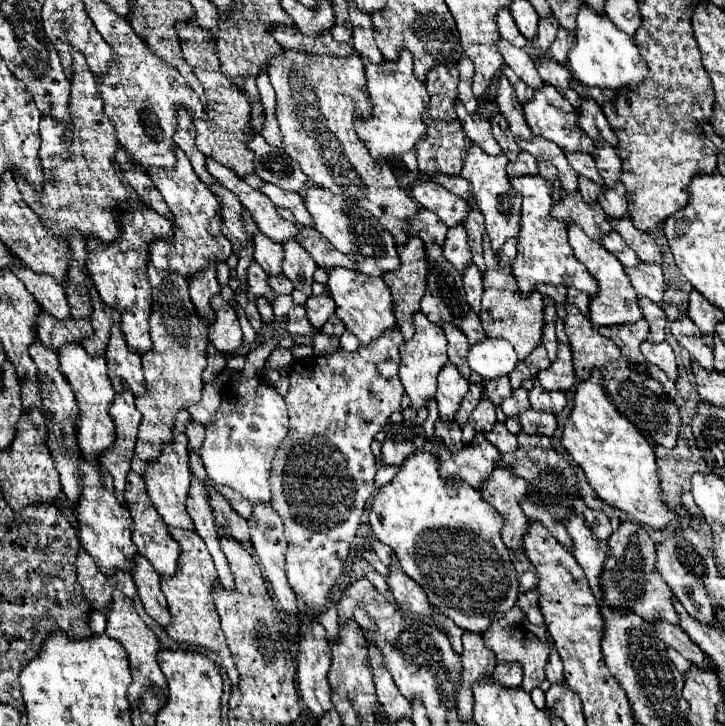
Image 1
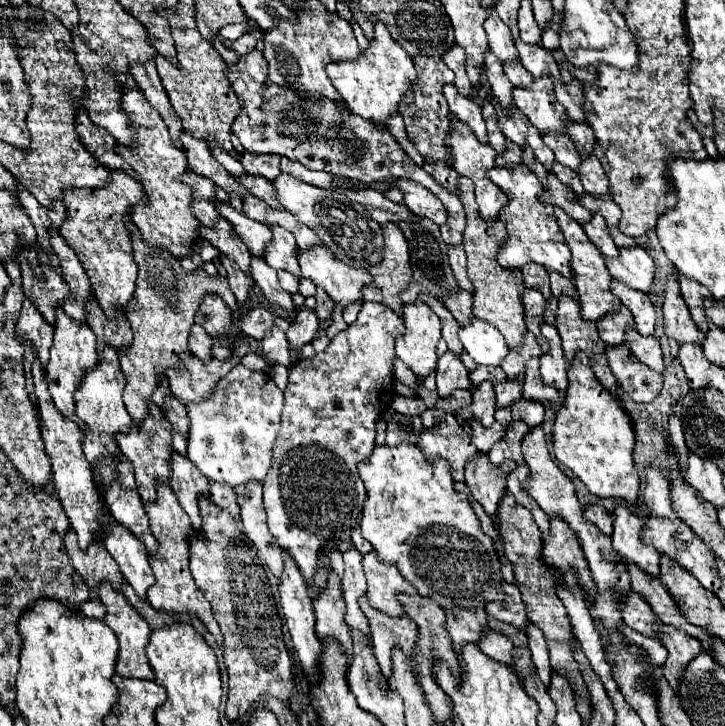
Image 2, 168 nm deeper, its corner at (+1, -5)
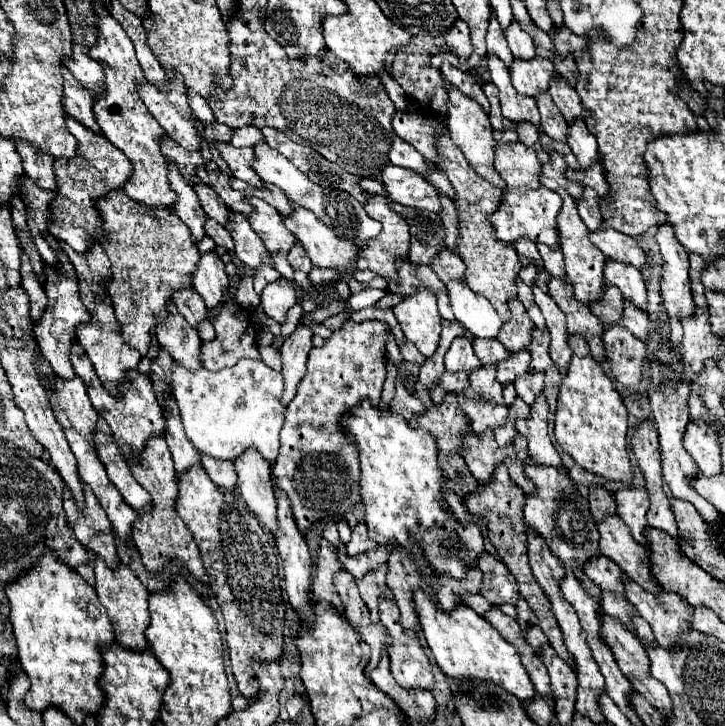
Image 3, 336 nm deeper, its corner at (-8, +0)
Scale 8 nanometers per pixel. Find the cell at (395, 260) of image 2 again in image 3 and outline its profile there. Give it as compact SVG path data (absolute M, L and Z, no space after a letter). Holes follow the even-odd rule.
M368 193L368 203L364 203L364 211L368 213L368 217L374 217L376 221L380 221L384 225L382 233L374 239L368 239L362 247L360 247L360 253L358 253L358 261L356 261L356 267L362 267L362 269L370 269L374 273L378 273L380 277L384 279L392 279L396 277L396 259L398 257L406 257L408 253L408 247L410 247L410 233L408 233L408 225L406 221L390 209L388 201L384 197L378 197L378 195L372 195Z

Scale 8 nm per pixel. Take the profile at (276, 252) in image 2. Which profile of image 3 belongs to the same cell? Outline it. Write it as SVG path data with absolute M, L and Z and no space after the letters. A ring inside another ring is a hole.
M246 197L246 201L254 207L254 211L248 217L250 227L262 239L264 247L270 253L288 251L290 245L294 245L294 235L286 229L282 215L272 205L266 205L256 197Z

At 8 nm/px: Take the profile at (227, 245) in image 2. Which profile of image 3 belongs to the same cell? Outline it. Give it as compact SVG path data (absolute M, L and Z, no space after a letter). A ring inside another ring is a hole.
M198 175L192 177L192 185L194 185L194 191L196 191L198 199L200 199L200 205L202 205L204 213L206 213L210 219L218 221L220 225L226 225L226 221L228 221L228 217L230 217L230 209L224 205L224 201L218 199L216 191L214 191L212 187L208 187Z

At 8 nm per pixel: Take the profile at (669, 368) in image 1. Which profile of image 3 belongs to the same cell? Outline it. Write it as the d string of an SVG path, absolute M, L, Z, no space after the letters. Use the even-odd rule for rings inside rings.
M628 299L624 301L624 313L622 313L622 325L628 327L638 339L646 339L648 337L648 317L642 309L634 307Z

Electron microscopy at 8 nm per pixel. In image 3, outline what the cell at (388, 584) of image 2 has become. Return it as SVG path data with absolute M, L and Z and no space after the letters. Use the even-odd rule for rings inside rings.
M342 543L340 547L336 547L336 553L338 553L340 565L342 565L350 575L354 575L354 577L358 579L358 577L362 577L362 573L368 573L370 569L376 569L378 565L386 563L386 561L388 561L388 555L390 555L390 549L384 547L384 545L380 545L380 547L372 549L372 551L364 551L364 553L360 553L360 555L350 557L350 555L346 553L346 545Z

